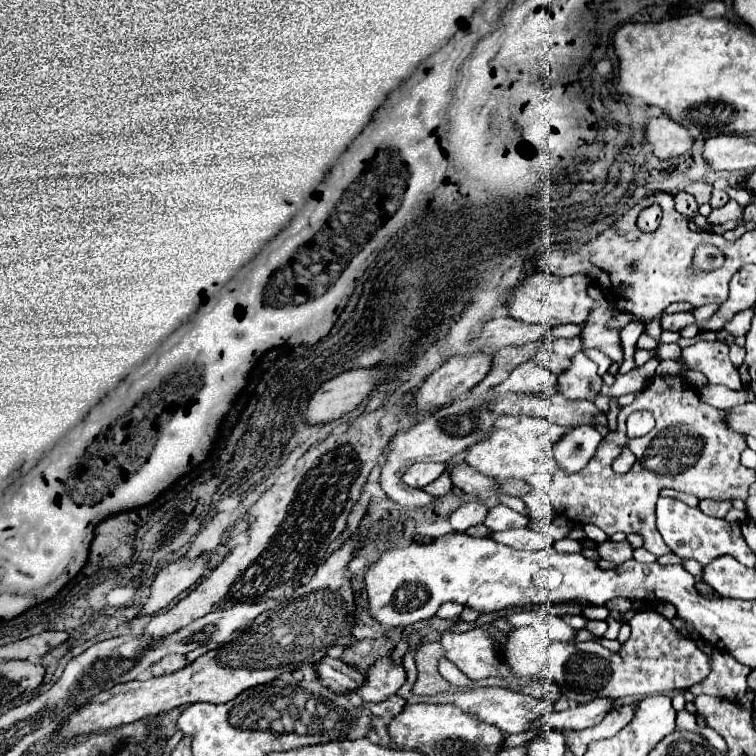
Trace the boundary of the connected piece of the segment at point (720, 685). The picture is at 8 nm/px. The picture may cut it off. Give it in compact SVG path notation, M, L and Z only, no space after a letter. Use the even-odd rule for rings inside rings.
M713 650L711 656L711 674L688 689L695 696L707 694L723 696L739 702L747 690L747 676L751 668L739 664L733 656L721 650Z

